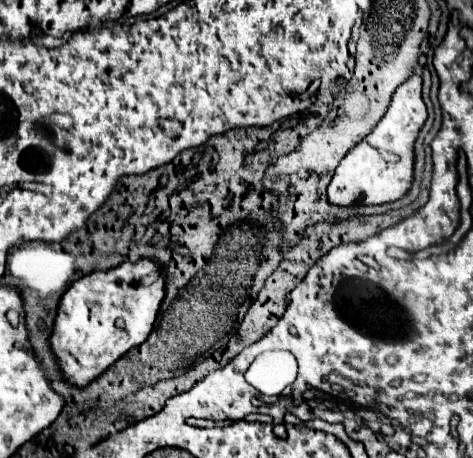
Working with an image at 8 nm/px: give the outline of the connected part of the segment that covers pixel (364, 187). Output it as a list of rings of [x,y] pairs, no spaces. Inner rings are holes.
[[[416,72],[394,92],[388,112],[372,134],[344,156],[328,184],[328,202],[336,206],[374,206],[404,198],[414,180],[414,142],[424,122],[426,104],[422,100],[422,76]]]

